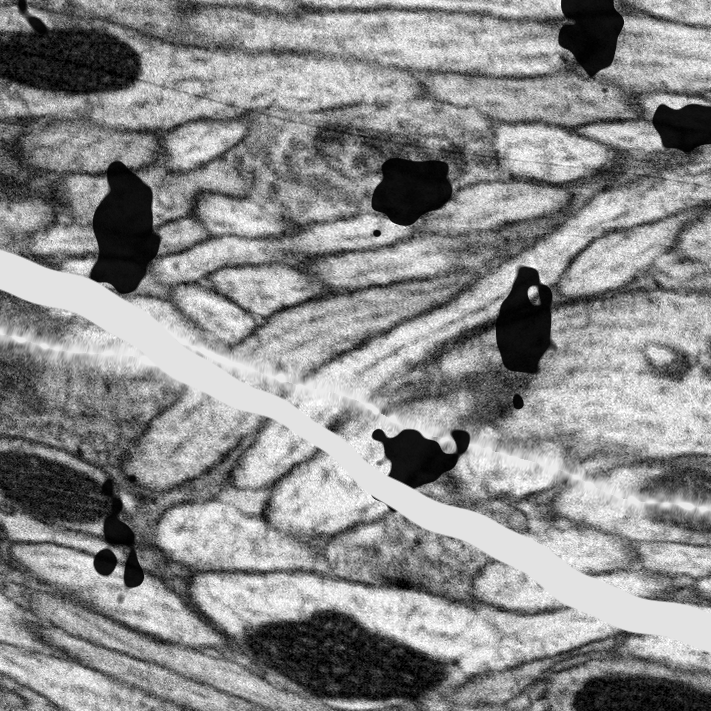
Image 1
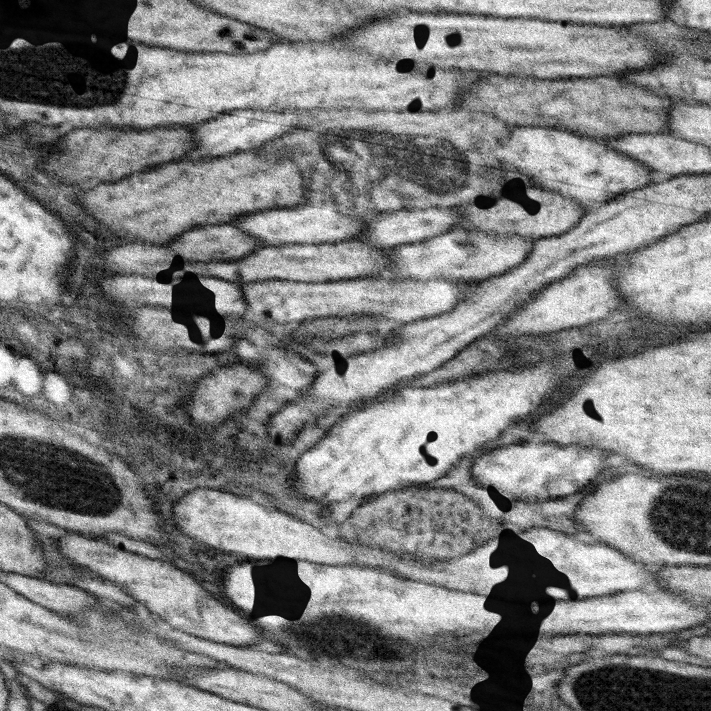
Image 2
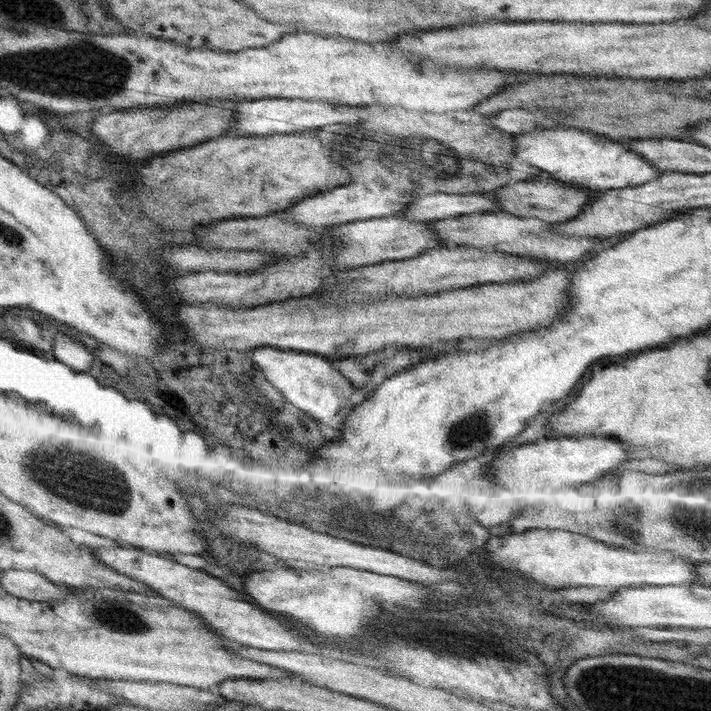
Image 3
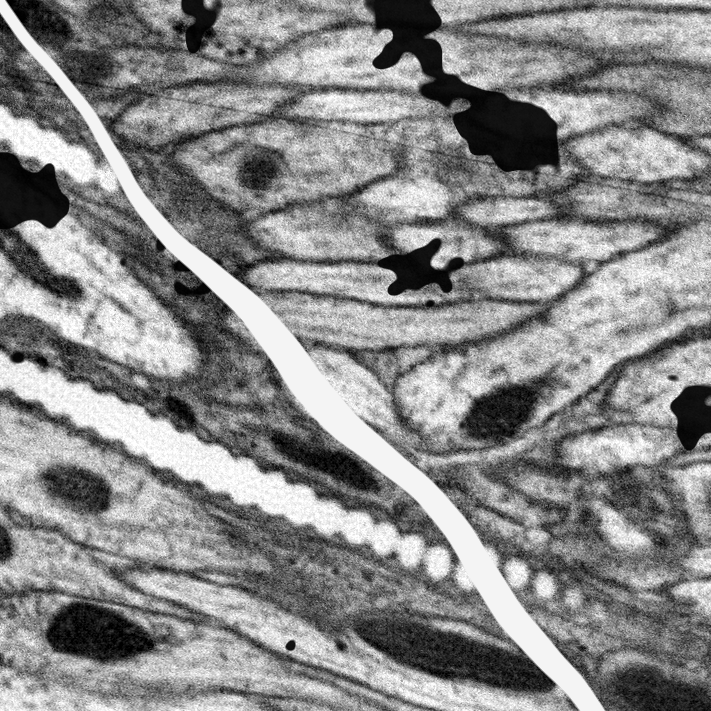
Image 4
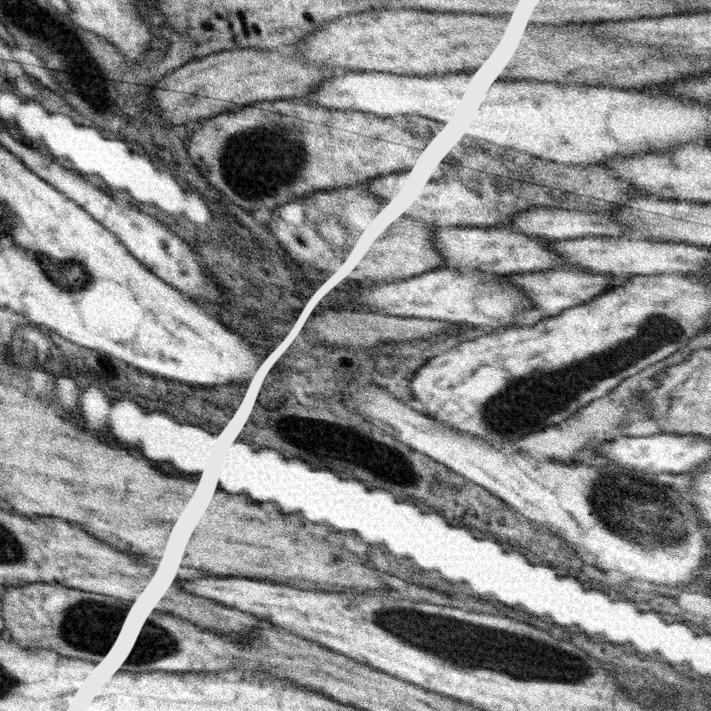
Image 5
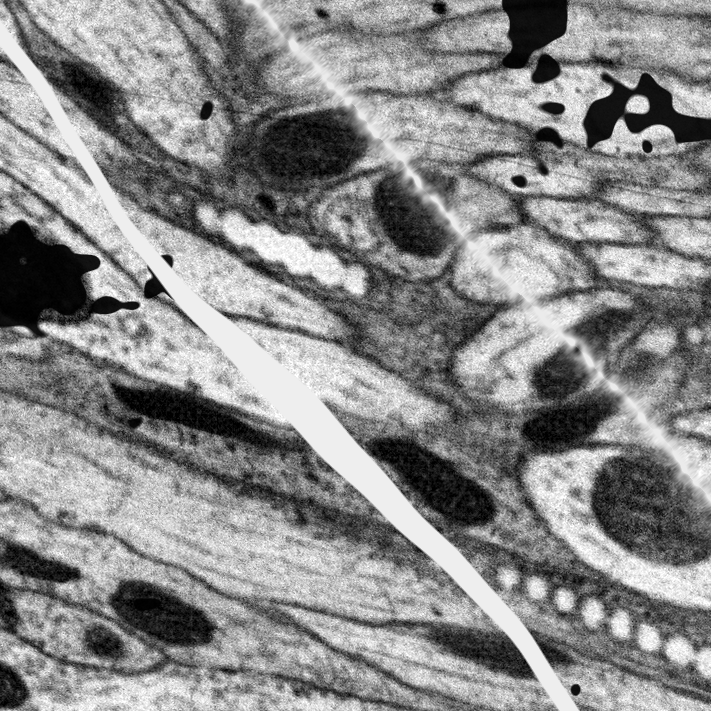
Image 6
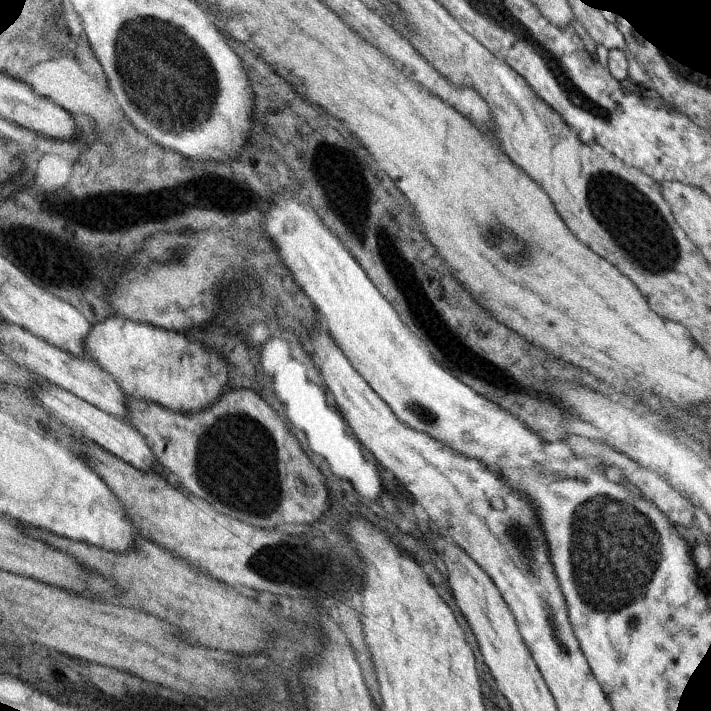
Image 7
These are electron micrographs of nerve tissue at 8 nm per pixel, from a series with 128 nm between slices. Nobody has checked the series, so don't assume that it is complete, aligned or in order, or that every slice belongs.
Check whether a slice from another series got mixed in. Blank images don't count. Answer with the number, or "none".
none

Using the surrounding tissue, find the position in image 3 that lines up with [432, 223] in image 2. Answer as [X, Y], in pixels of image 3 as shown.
[428, 207]

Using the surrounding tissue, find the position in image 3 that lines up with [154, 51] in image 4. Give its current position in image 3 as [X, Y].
[154, 50]

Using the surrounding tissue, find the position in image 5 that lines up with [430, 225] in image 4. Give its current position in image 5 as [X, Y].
[436, 235]

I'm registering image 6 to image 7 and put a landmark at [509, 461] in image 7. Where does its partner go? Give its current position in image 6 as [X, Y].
[167, 337]

